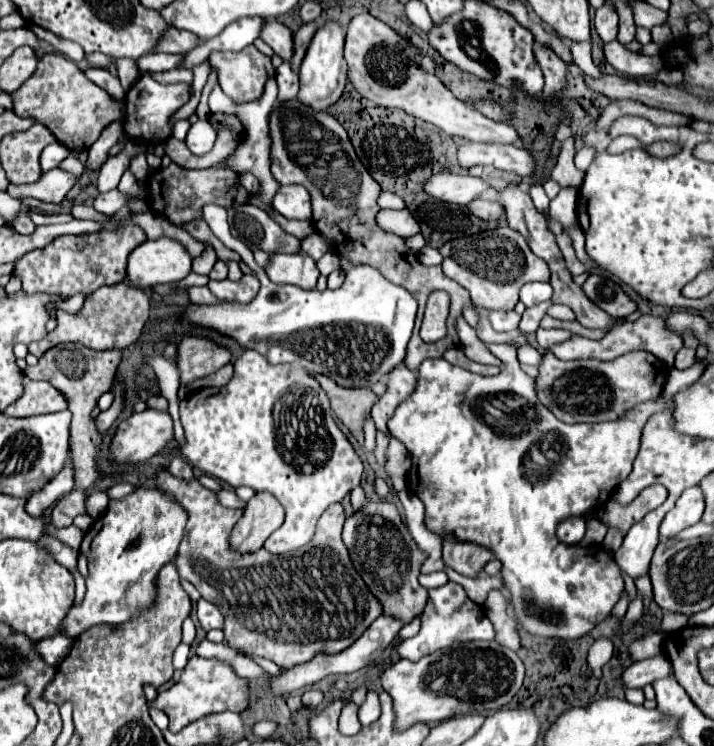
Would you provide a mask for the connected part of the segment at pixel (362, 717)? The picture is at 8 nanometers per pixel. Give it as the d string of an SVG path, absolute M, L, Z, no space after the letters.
M369 690L365 702L359 706L359 722L361 722L363 726L367 726L367 724L375 722L375 720L379 718L379 714L381 714L381 712L379 712L377 692L375 692L375 690Z

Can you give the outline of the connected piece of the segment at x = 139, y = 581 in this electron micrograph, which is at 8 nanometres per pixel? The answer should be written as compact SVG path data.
M137 488L125 498L109 500L107 512L91 530L85 598L67 612L59 634L75 638L95 624L121 624L133 614L151 608L155 600L155 576L163 564L175 558L185 532L185 520L187 512L183 512L183 506L165 498L155 488Z

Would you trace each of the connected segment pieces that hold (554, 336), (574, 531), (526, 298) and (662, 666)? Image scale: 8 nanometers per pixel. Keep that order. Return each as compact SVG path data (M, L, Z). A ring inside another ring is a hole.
M543 328L537 330L537 342L543 350L549 350L551 346L565 342L571 336L573 336L573 332L569 332L569 330L543 330Z
M571 516L559 522L557 526L557 538L565 544L577 544L585 534L585 518Z
M531 282L531 284L525 284L519 292L519 298L525 306L535 306L539 302L545 302L549 300L553 294L551 286L545 284L545 282Z
M653 656L639 660L631 664L623 672L623 684L625 688L643 688L647 684L653 684L655 680L661 680L671 674L671 662L665 656Z

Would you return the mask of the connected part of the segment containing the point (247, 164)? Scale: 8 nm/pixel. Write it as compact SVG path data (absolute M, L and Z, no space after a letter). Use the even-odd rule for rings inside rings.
M271 78L271 80L267 82L265 92L263 92L263 100L255 100L255 102L251 102L251 104L239 104L239 106L231 104L229 96L225 96L219 86L215 86L213 92L209 94L209 110L211 110L211 112L219 112L219 110L221 110L221 112L239 114L239 118L241 118L243 124L245 124L247 140L237 147L235 153L225 159L225 165L237 173L250 171L251 174L260 181L261 190L259 198L257 198L257 195L252 195L251 204L255 204L255 206L259 206L259 208L265 211L267 211L271 205L273 196L279 188L281 188L281 184L274 179L271 173L271 158L269 158L269 146L271 146L269 114L271 114L271 108L273 108L273 104L275 104L275 100L277 100L277 82L275 82L275 78Z

